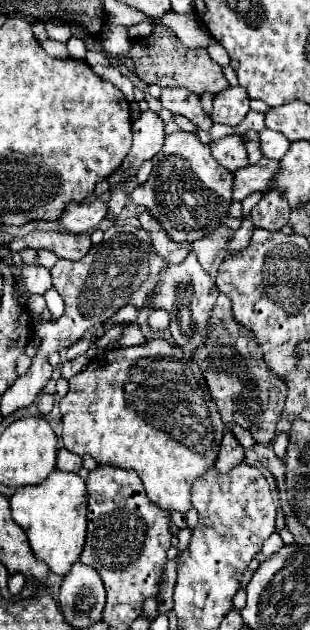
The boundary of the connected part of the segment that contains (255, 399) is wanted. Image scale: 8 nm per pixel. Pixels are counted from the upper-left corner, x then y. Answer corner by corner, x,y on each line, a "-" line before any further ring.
218,294
218,302
212,310
210,332
206,344
200,346
194,354
194,362
204,372
212,398
218,404
218,412
224,422
236,422
242,428
248,428
256,444
270,446
276,438
276,424
282,416
286,386
280,378
272,374
262,358
262,350
256,342
256,336
248,328
240,328
232,320
232,306
226,294

